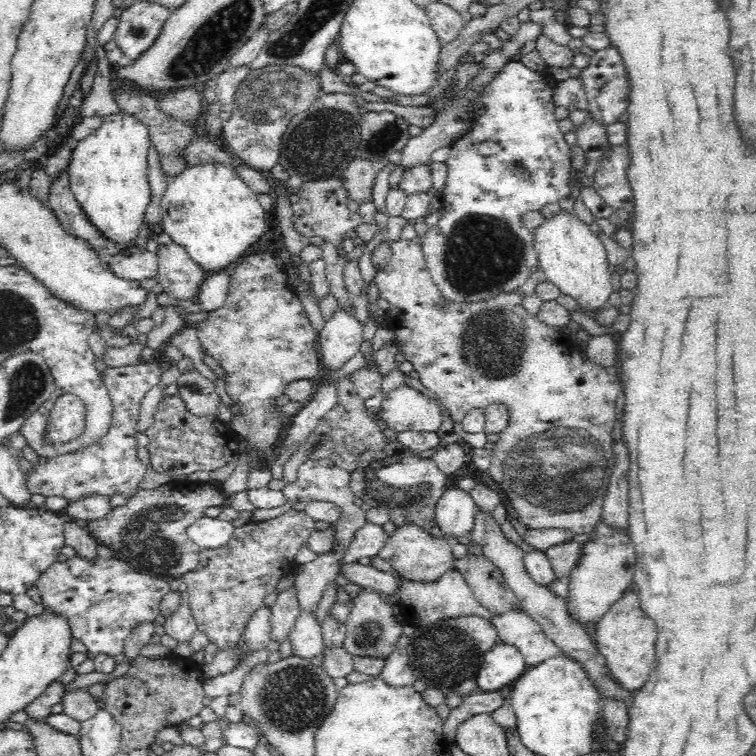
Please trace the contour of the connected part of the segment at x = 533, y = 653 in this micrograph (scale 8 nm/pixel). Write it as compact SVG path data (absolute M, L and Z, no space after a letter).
M510 606L493 615L491 623L504 644L515 646L526 661L526 666L536 666L561 650L546 635L542 628L526 611Z

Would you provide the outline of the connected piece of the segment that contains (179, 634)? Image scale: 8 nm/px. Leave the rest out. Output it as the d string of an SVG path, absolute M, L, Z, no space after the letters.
M187 591L180 593L180 603L177 610L163 622L166 635L172 637L178 643L191 640L197 631L197 624L194 620L194 613L190 609L190 597Z

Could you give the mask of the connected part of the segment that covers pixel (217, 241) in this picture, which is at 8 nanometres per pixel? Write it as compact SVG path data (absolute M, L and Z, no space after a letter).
M217 160L196 163L169 178L160 210L163 232L186 247L190 258L208 274L226 272L230 265L249 254L267 232L267 212L258 203L257 194L232 168Z

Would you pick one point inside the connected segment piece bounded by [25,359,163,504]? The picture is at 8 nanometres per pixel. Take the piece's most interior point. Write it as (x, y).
(110, 466)

